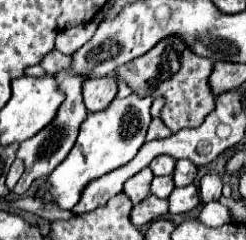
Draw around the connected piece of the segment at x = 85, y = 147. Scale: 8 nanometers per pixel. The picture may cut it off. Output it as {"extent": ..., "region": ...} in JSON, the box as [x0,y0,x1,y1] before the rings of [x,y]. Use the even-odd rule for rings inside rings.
{"extent":[47,93,153,209],"region":[[[131,93],[125,99],[115,99],[109,109],[87,115],[87,119],[81,123],[75,147],[65,157],[65,161],[57,165],[55,171],[49,175],[51,189],[47,193],[55,197],[55,203],[61,209],[75,207],[81,197],[81,191],[89,181],[129,163],[137,155],[137,151],[145,143],[145,133],[151,123],[151,103],[153,97],[139,97]]]}

